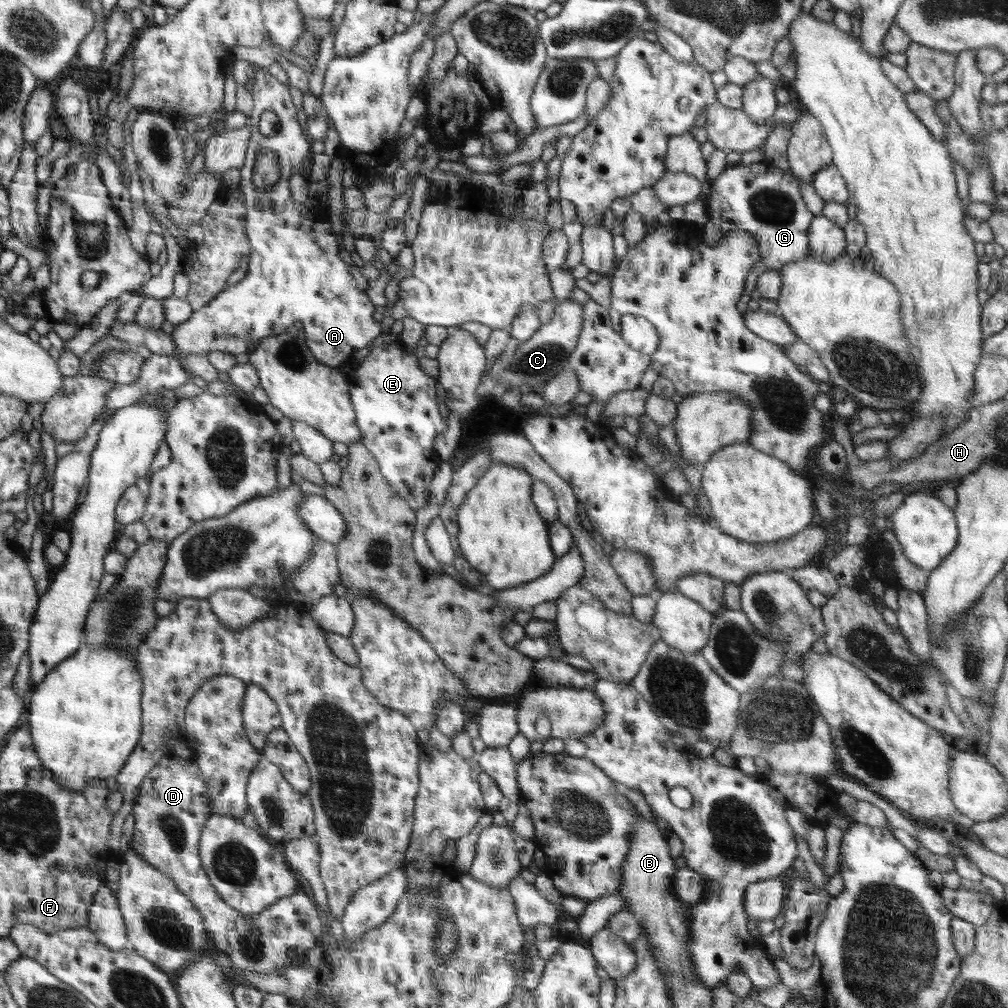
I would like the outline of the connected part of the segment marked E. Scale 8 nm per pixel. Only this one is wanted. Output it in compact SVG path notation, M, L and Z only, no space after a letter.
M398 343L374 347L364 357L360 367L345 375L349 384L350 401L355 413L355 423L361 430L361 443L379 464L379 471L388 484L415 511L428 504L431 497L430 481L442 461L434 450L434 438L447 429L445 418L440 415L436 400L435 378L428 376L416 355L406 353Z

